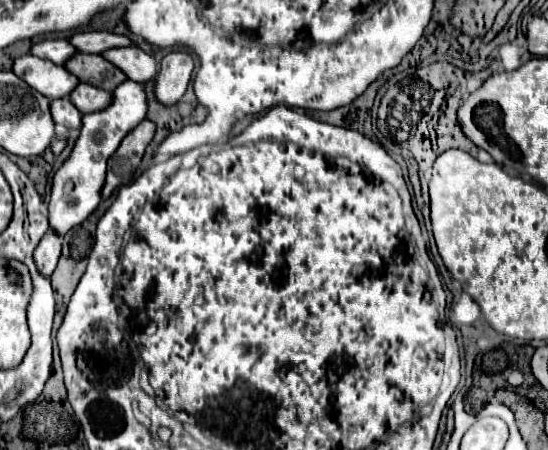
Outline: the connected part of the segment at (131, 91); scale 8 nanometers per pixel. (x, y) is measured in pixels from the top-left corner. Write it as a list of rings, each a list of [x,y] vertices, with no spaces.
[[[124,80],[112,92],[112,104],[108,108],[86,114],[82,118],[80,138],[76,140],[70,158],[56,172],[52,184],[52,196],[48,204],[48,224],[58,236],[64,236],[74,226],[82,224],[96,210],[96,206],[100,204],[100,190],[104,186],[108,158],[116,152],[122,138],[144,120],[144,116],[146,116],[146,94],[142,84]]]

